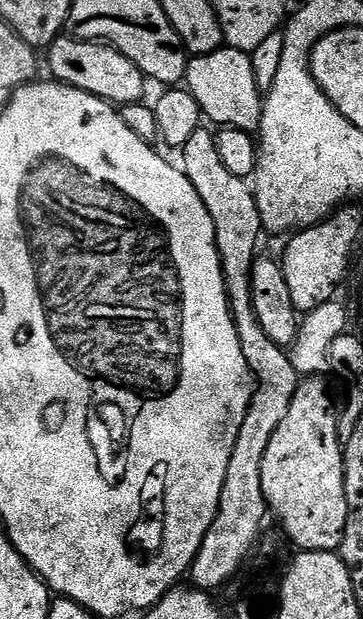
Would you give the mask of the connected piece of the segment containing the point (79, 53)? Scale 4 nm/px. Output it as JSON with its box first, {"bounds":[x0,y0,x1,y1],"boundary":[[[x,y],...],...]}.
{"bounds":[46,37,146,105],"boundary":[[[61,37],[48,46],[46,55],[48,67],[52,70],[51,78],[55,82],[77,87],[113,105],[138,103],[145,98],[146,76],[117,47],[91,39]]]}

